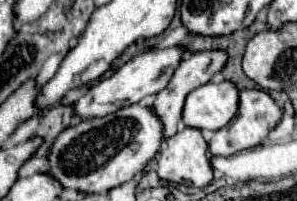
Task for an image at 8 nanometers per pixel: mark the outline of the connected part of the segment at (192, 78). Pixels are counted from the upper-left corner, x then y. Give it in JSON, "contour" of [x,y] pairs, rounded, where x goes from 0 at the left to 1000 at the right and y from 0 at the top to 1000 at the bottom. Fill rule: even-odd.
{"contour":[[[761,249],[646,259],[633,299],[626,289],[613,299],[566,428],[545,458],[532,458],[532,488],[512,517],[519,557],[539,577],[552,617],[552,687],[593,667],[593,617],[613,587],[626,478],[653,438],[707,408],[721,368],[747,348],[747,318],[761,318],[761,299],[768,299]]]}

